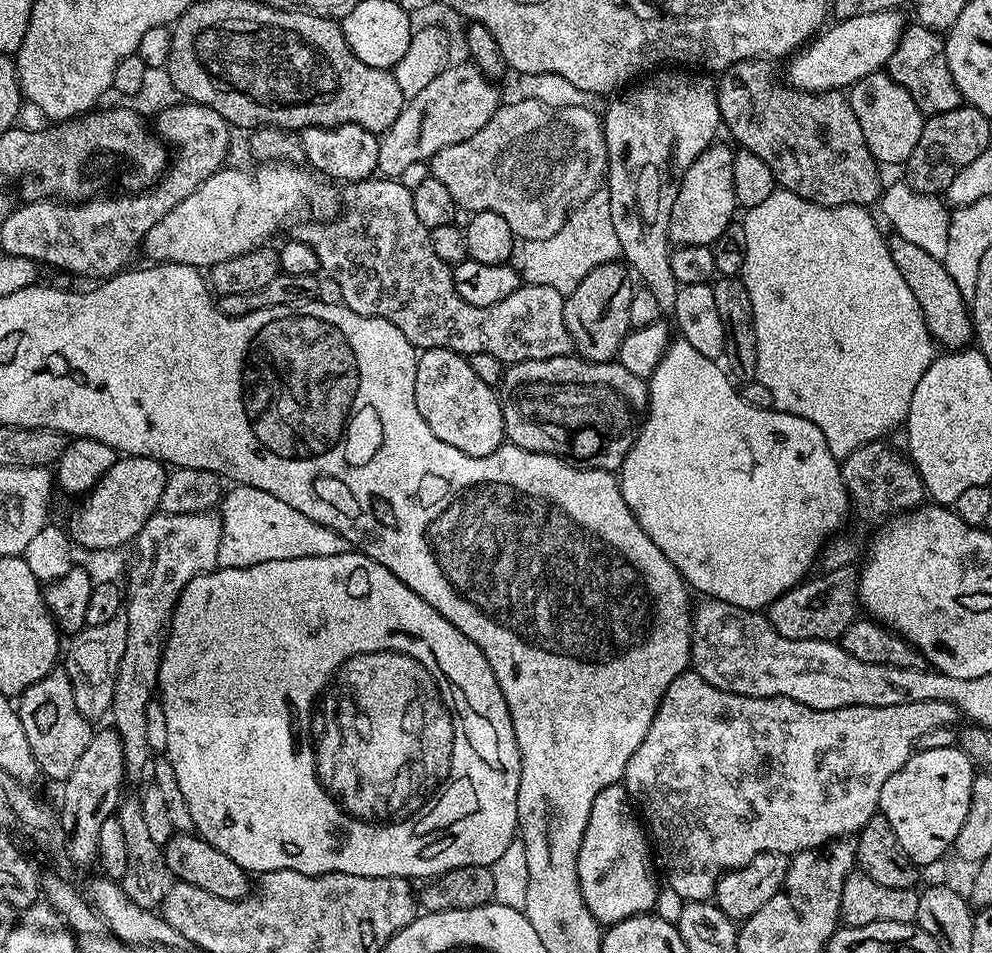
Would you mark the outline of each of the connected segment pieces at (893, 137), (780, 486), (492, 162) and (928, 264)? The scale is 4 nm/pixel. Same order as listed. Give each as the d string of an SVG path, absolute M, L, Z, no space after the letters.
M887 71L866 74L846 92L850 102L850 110L854 110L854 118L858 118L858 126L862 126L862 138L866 138L866 146L876 163L907 165L910 154L914 154L914 146L918 146L918 138L922 138L922 126L926 119L918 110L914 98L890 78Z
M676 338L668 345L662 362L654 370L654 374L647 381L648 386L648 415L640 426L640 433L630 450L626 454L624 465L618 470L618 479L622 498L626 498L626 506L634 514L638 526L646 530L650 542L670 558L670 562L684 577L684 583L689 589L696 588L705 597L721 600L730 606L750 608L753 610L767 609L782 594L795 588L809 575L812 563L817 563L822 549L835 537L840 523L850 516L850 501L848 491L844 485L844 473L841 461L830 454L830 446L826 446L826 438L822 438L822 430L814 426L814 422L806 422L806 418L798 418L794 414L776 411L775 407L759 409L743 399L741 389L732 385L732 380L720 369L721 365L715 360L706 358L690 346L690 342Z
M516 98L513 104L501 103L500 109L494 114L494 118L490 118L490 122L486 122L486 126L482 126L482 130L478 130L478 134L470 134L470 138L466 138L462 142L448 142L440 147L431 158L430 167L432 167L430 174L434 178L438 178L438 182L443 182L446 185L446 190L450 190L450 195L454 197L457 209L464 211L465 208L465 213L468 214L474 212L502 214L502 218L506 218L506 226L510 226L512 235L516 237L517 241L545 240L550 238L550 234L558 234L558 230L566 222L566 218L572 213L573 208L586 202L586 198L594 195L605 183L608 174L608 151L604 141L604 121L599 111L591 112L588 106L551 108L542 102Z
M895 234L889 235L887 242L894 266L898 266L902 278L906 278L906 286L910 286L910 294L914 294L914 298L918 298L924 321L933 341L944 350L959 350L969 347L974 340L970 304L958 290L958 286L954 286L954 280L944 269L943 260L930 258L930 254L926 254L926 250L913 246L911 242L906 242L906 238Z

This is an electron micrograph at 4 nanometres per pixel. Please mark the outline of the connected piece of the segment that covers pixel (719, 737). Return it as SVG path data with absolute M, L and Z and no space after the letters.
M694 670L684 672L666 690L658 710L654 714L654 722L650 730L646 730L646 738L642 738L642 746L630 754L630 762L626 762L623 785L629 797L634 798L635 807L650 833L654 845L654 856L662 869L667 887L674 890L685 902L690 900L713 899L716 884L725 872L746 866L758 854L763 852L780 852L791 857L798 852L807 852L823 848L834 840L843 840L859 833L862 826L877 815L880 807L880 791L886 786L886 778L897 772L912 757L914 749L919 745L922 734L930 734L930 730L947 728L958 720L956 707L950 702L906 702L906 706L846 706L838 710L814 710L810 706L802 706L802 702L794 702L781 696L739 696L726 690L718 690L710 686Z

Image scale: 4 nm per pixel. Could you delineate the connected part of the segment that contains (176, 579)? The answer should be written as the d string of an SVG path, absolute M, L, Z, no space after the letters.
M157 511L142 526L136 535L134 547L136 557L128 568L128 588L123 589L124 603L122 614L126 618L126 650L122 654L122 666L118 666L118 682L114 682L114 702L110 713L111 727L122 738L122 754L124 755L124 771L127 779L145 778L153 759L154 751L146 740L146 708L154 701L160 682L160 663L164 653L164 642L168 625L172 623L172 611L180 601L180 591L202 572L213 571L218 565L218 546L222 536L222 522L215 511L195 512L194 514L170 514Z

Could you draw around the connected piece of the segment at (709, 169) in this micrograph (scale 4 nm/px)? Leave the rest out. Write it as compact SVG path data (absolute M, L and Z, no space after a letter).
M712 143L705 152L698 154L698 158L694 158L690 170L686 170L682 178L682 186L678 186L678 198L674 198L668 227L668 239L673 245L681 248L703 244L711 246L718 234L733 223L735 216L732 215L738 212L732 165L734 152L720 143Z

